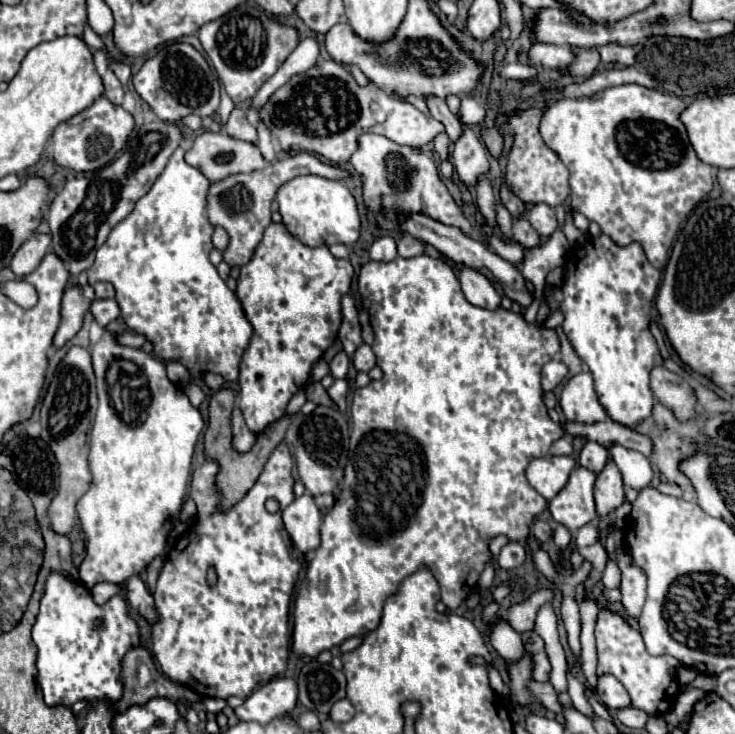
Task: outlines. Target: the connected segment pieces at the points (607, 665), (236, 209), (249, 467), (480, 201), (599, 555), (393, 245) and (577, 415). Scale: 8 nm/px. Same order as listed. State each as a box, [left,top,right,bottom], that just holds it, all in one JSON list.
[[595,608,679,714],[207,152,351,266],[205,390,293,512],[475,176,499,228],[579,542,607,590],[369,234,397,262],[559,372,607,424]]

